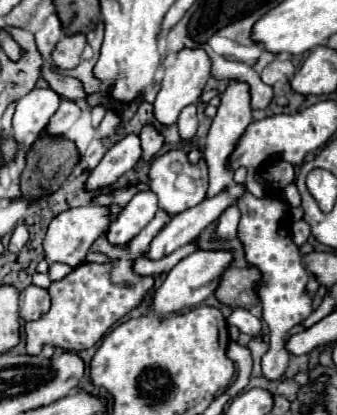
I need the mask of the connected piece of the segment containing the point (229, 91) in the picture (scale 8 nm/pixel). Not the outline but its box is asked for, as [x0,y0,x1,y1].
[205,80,251,196]

